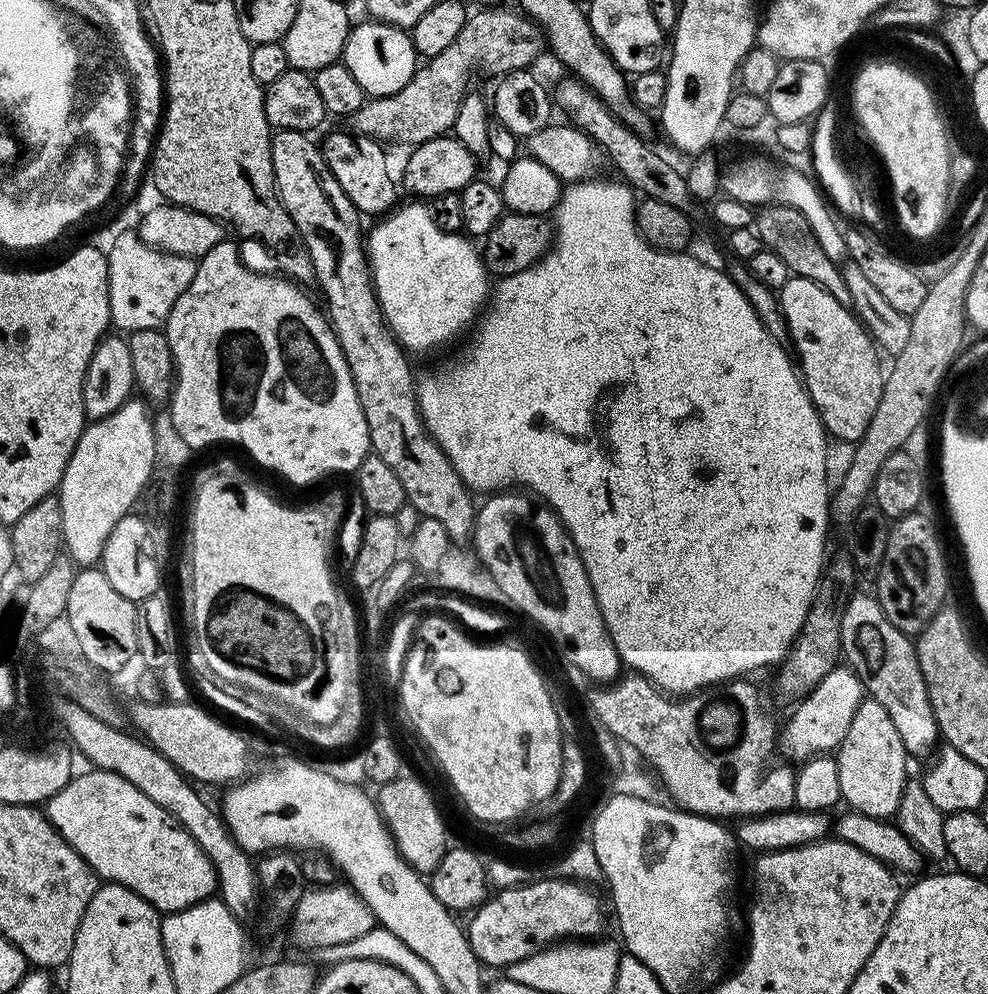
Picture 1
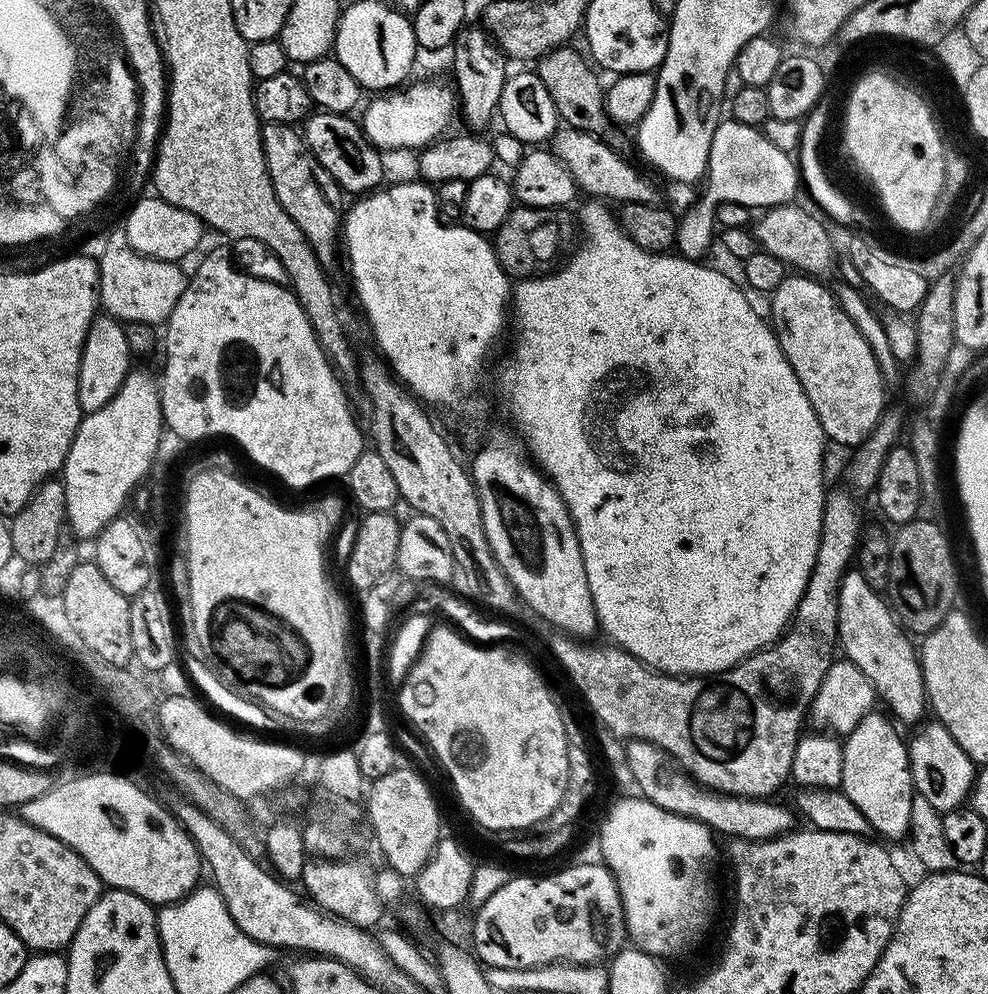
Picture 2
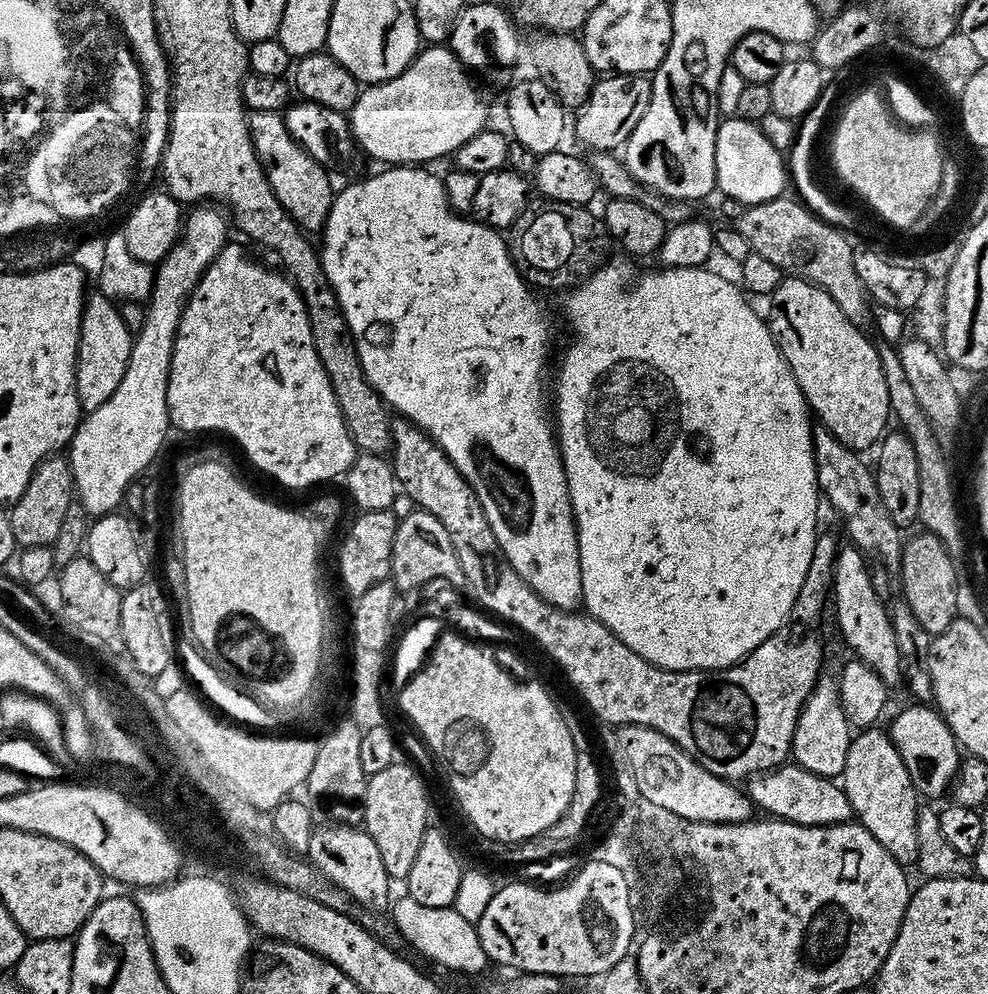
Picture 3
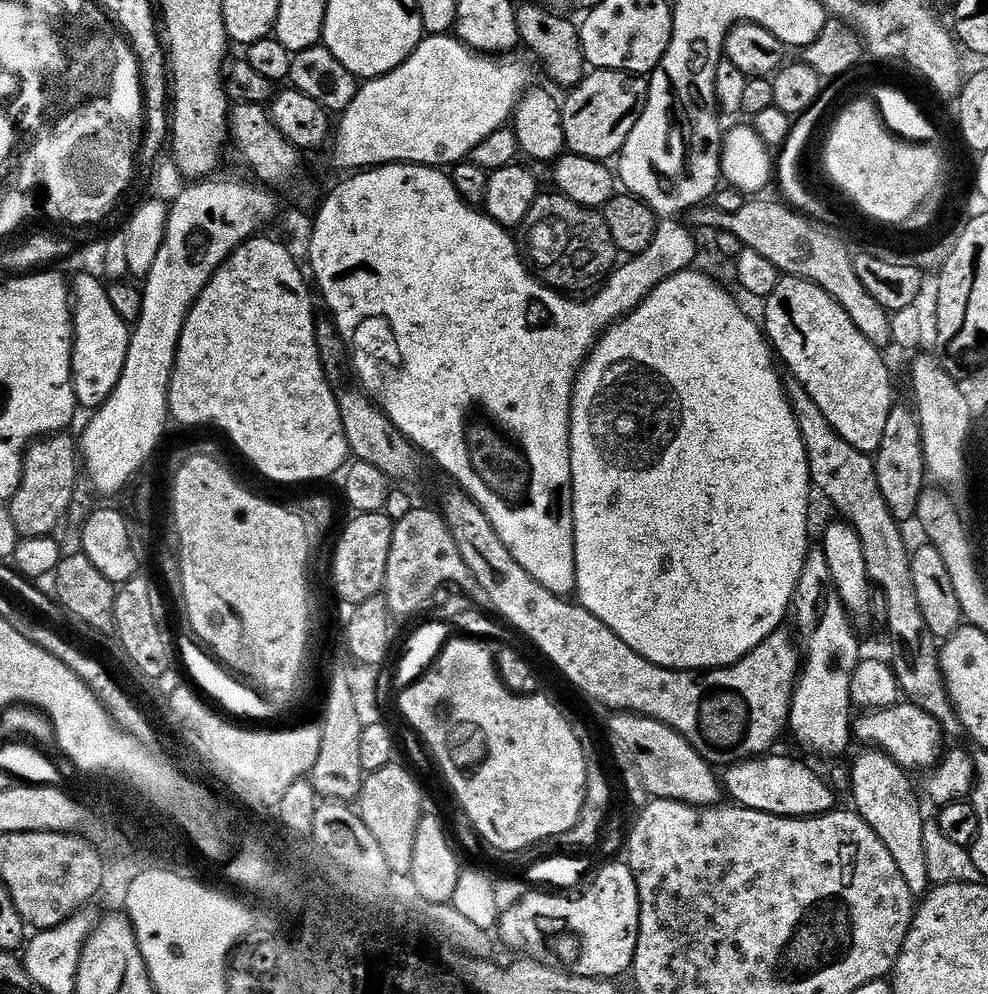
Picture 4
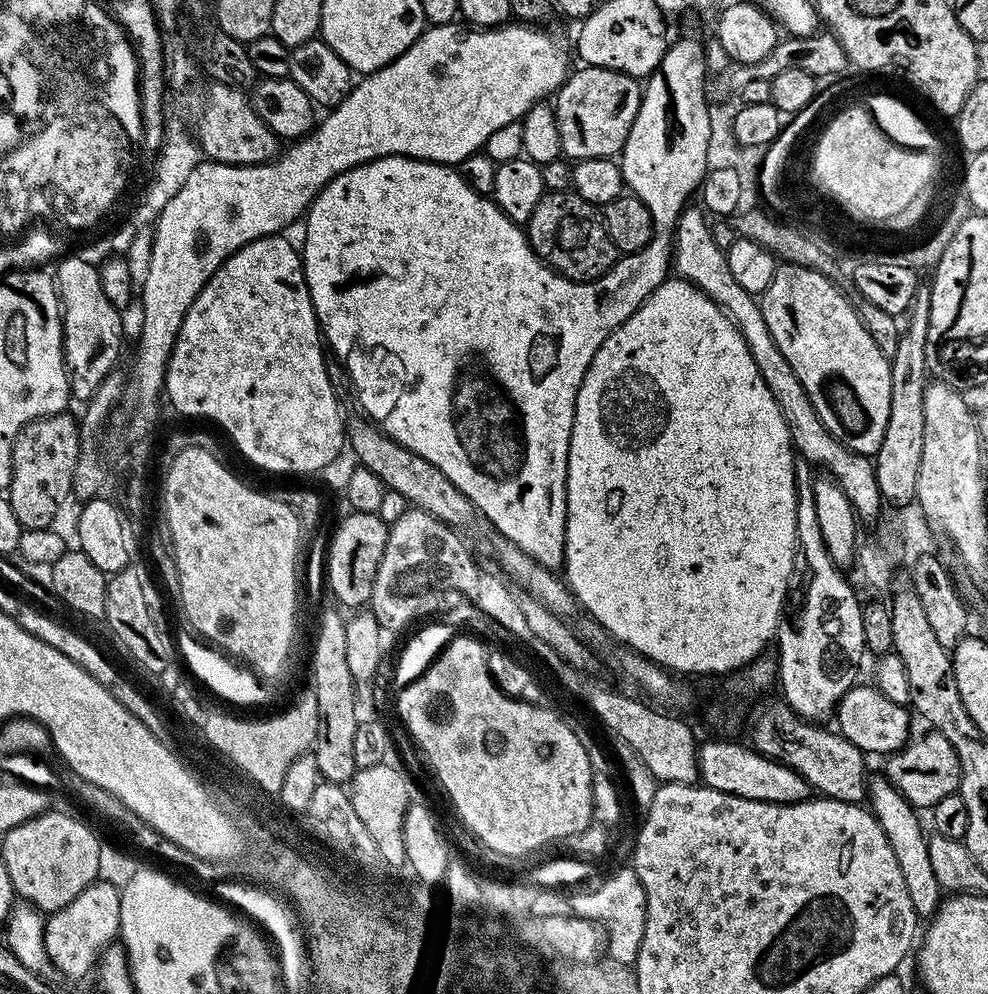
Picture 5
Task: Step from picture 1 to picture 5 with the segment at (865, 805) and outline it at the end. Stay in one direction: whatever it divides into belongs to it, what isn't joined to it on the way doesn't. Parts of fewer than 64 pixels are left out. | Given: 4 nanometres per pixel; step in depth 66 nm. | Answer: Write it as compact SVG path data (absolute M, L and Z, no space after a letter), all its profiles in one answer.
M873 775L869 779L866 800L870 805L872 815L882 826L890 842L890 850L894 850L894 858L898 858L898 866L902 869L902 878L906 882L906 891L910 894L910 903L914 905L917 917L932 917L940 907L942 890L930 866L928 836L923 826L920 825L919 818L916 817L919 816L917 809L913 808L911 802L883 775Z

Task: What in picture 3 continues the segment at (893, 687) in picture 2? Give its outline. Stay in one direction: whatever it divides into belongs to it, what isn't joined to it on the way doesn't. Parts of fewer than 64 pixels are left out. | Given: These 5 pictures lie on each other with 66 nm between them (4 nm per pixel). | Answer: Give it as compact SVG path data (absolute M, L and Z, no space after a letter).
M855 546L841 547L836 554L836 569L832 575L831 599L836 600L836 624L840 627L840 636L853 648L855 659L863 664L869 664L878 675L883 678L885 684L895 686L901 683L900 655L898 654L898 642L894 642L894 630L892 629L892 617L886 604L879 600L870 586L870 564L865 553Z

